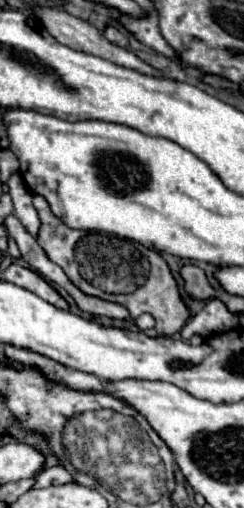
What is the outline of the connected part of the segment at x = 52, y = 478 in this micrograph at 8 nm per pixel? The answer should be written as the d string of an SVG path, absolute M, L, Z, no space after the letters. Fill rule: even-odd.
M54 466L54 468L46 468L36 476L36 486L38 488L46 488L46 486L60 486L60 484L68 484L72 482L74 476L62 466Z

